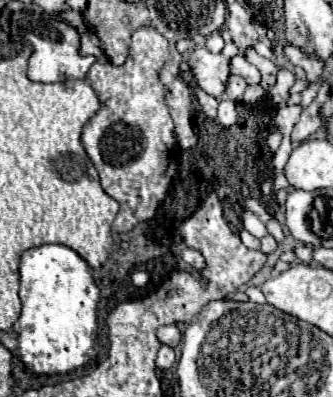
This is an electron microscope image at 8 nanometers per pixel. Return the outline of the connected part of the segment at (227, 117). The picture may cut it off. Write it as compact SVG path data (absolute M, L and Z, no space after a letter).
M222 100L220 106L218 106L218 118L216 118L216 120L218 120L222 126L228 128L228 126L232 126L232 124L236 122L236 118L238 118L238 116L236 116L236 106L234 106L232 102L228 102L228 100Z

